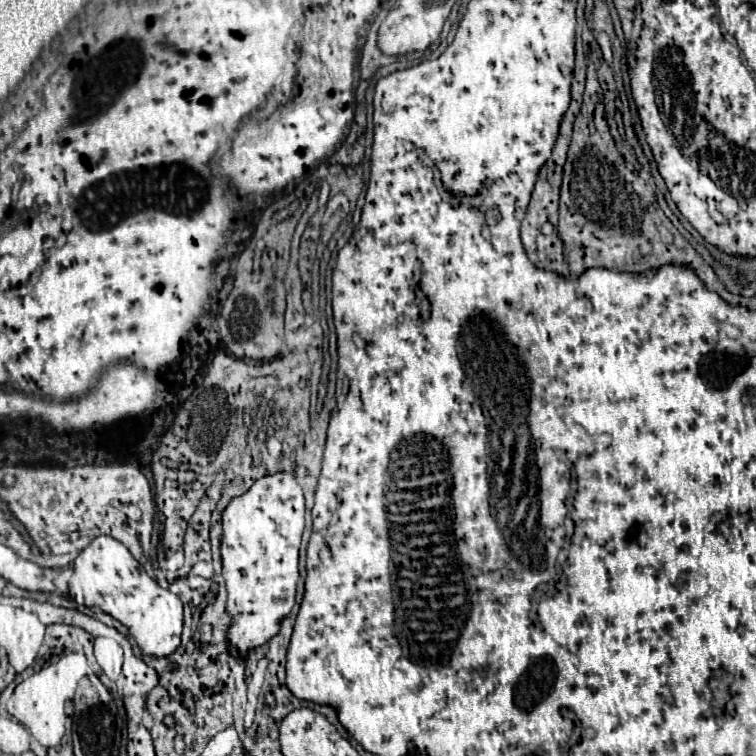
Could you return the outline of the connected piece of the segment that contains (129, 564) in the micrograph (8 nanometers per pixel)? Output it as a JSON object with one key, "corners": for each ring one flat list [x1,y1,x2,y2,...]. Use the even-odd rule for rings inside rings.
{"corners":[[99,536,81,550,81,556,75,560,75,574,67,582,67,596,87,608,101,608,127,626,143,654,165,658,181,646,183,604,179,596,163,590,149,578,131,552,111,536]]}

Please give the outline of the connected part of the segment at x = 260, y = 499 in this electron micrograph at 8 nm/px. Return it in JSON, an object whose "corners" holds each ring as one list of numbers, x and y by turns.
{"corners":[[289,472,267,474,227,504,221,522,221,574,227,586,226,609,231,616,227,648,231,656,245,660,249,658,247,650,255,650,279,634,281,620,295,606,299,546,305,528,305,498,301,486]]}

